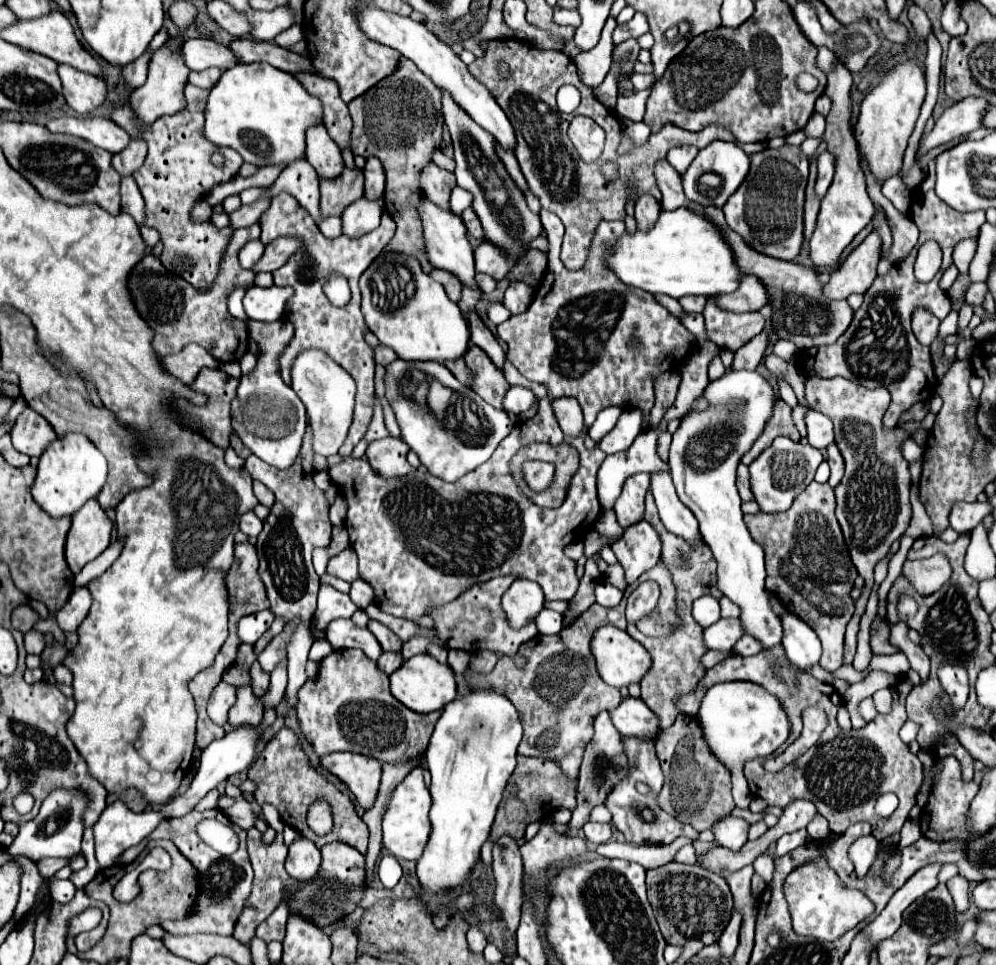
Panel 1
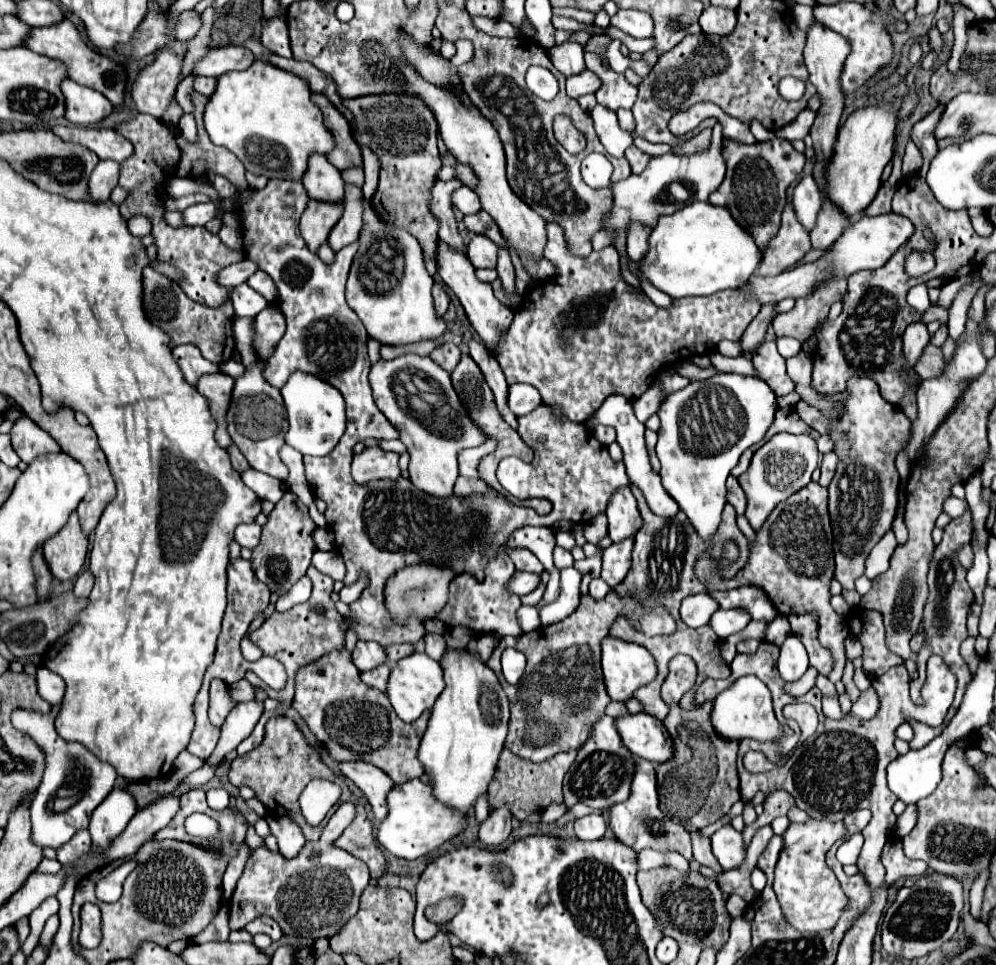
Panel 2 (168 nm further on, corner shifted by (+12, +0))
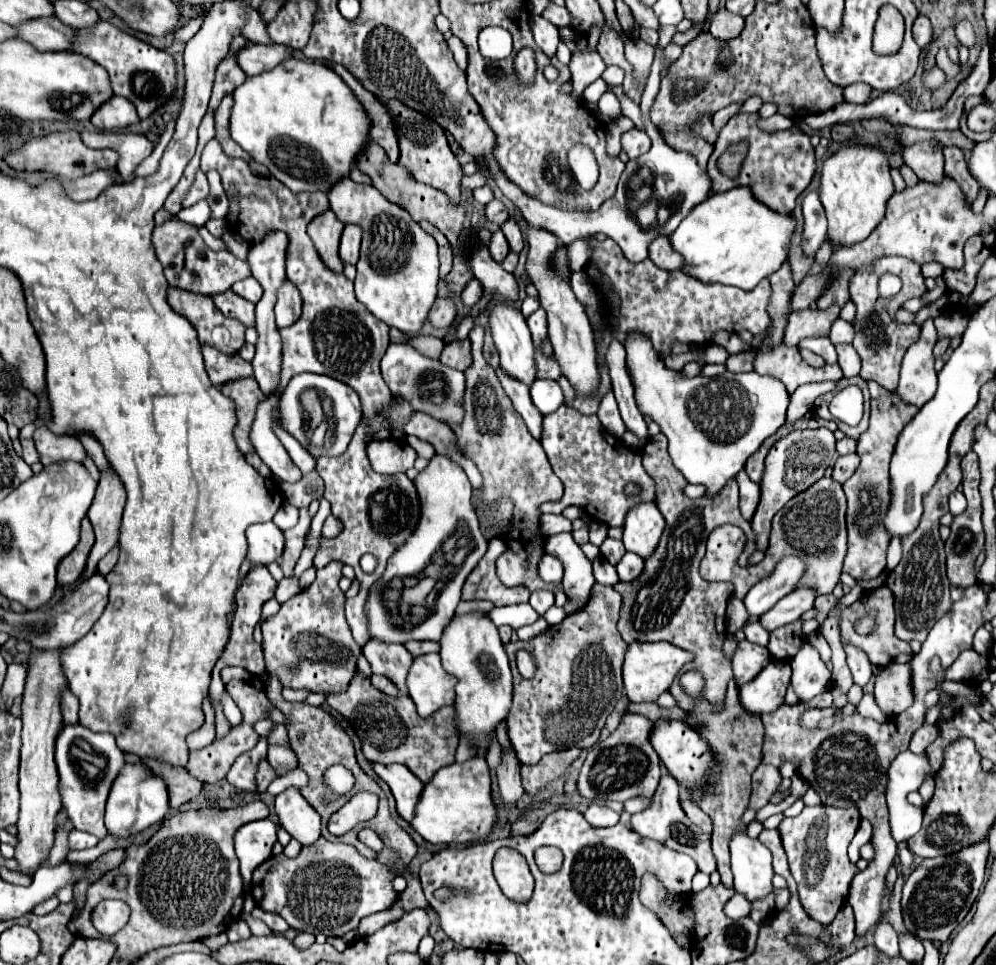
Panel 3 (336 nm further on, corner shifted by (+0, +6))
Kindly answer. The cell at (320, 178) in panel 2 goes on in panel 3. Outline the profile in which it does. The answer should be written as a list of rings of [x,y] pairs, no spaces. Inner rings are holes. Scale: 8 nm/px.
[[[345,176],[327,196],[331,210],[341,222],[359,224],[363,228],[361,258],[357,262],[355,278],[357,300],[387,326],[399,328],[405,334],[419,334],[439,290],[437,242],[409,216],[405,208],[389,202],[375,186],[357,184]]]

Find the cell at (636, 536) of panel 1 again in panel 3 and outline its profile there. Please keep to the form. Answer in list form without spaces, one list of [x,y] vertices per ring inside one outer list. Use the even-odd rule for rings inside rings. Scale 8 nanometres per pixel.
[[[627,552],[627,554],[619,560],[619,564],[615,566],[617,572],[619,572],[619,580],[629,582],[629,580],[637,578],[637,576],[641,574],[641,570],[643,570],[643,562],[645,562],[645,560],[643,560],[641,556],[637,556],[637,554],[633,554],[633,552]]]

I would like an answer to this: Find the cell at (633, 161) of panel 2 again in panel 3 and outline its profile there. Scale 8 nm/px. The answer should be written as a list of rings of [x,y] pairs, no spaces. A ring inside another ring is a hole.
[[[633,128],[621,136],[621,144],[623,144],[623,150],[627,152],[629,160],[633,160],[633,158],[639,158],[641,154],[645,154],[649,150],[651,140],[645,132]]]

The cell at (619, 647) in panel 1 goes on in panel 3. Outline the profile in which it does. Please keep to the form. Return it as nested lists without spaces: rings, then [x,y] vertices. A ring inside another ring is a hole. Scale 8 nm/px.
[[[631,642],[625,652],[623,662],[623,682],[625,682],[625,694],[631,702],[653,702],[659,694],[667,692],[673,678],[679,674],[683,664],[691,662],[693,654],[687,654],[685,650],[671,646],[669,642]]]

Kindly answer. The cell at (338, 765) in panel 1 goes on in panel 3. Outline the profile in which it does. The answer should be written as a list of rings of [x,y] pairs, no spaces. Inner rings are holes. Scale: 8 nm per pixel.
[[[371,764],[373,772],[385,780],[395,796],[395,802],[399,806],[399,816],[407,822],[413,818],[413,808],[417,804],[417,798],[423,790],[423,782],[407,770],[407,766],[401,764]]]

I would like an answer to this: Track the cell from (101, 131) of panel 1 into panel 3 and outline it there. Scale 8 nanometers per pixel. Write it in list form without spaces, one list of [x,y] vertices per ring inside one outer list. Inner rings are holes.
[[[81,132],[81,140],[91,148],[111,148],[119,154],[117,170],[123,176],[123,182],[133,180],[135,168],[153,152],[153,142],[143,134],[133,132]]]

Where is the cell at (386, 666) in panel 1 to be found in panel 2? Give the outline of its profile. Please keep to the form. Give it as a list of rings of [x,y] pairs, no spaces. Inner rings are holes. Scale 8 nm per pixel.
[[[381,666],[381,668],[369,670],[369,672],[361,672],[361,680],[363,680],[367,686],[385,692],[387,680],[389,680],[389,666]]]

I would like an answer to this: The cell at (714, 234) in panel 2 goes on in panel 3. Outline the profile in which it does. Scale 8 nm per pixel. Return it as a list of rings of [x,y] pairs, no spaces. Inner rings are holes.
[[[733,188],[729,192],[711,194],[703,204],[695,206],[679,224],[679,228],[669,234],[673,250],[677,250],[683,256],[683,272],[691,278],[697,278],[705,284],[729,284],[743,290],[753,290],[763,278],[767,278],[771,272],[779,270],[779,266],[787,258],[787,248],[791,234],[795,230],[793,216],[781,216],[765,204],[757,202],[747,188]]]

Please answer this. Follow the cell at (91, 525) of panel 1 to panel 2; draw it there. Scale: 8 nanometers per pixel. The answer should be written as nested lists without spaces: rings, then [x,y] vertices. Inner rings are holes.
[[[73,512],[73,516],[69,516],[61,532],[43,546],[43,558],[49,570],[53,572],[53,578],[65,582],[81,572],[87,558],[87,550],[89,550],[89,540],[81,532],[79,518]]]

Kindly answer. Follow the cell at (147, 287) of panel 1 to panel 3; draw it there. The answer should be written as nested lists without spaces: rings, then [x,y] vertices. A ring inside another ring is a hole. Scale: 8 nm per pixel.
[[[169,286],[169,290],[167,290],[167,302],[169,302],[169,306],[171,306],[177,314],[185,316],[185,318],[193,324],[193,328],[195,328],[197,334],[199,334],[199,342],[201,342],[201,344],[211,344],[213,348],[217,348],[217,350],[223,352],[223,354],[235,354],[235,352],[239,352],[239,348],[245,344],[245,326],[243,326],[239,320],[235,320],[235,318],[223,316],[223,314],[215,308],[215,304],[213,304],[213,300],[211,300],[209,296],[193,294],[193,292],[177,290],[175,286]]]

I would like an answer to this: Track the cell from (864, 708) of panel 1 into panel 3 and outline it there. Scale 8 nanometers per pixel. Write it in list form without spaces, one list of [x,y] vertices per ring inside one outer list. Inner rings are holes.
[[[891,664],[877,674],[875,702],[887,716],[897,716],[913,704],[909,664]]]

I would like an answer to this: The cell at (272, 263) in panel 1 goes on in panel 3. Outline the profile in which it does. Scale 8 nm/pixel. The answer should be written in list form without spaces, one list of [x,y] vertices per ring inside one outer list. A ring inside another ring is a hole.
[[[171,218],[163,226],[155,228],[153,244],[155,244],[155,250],[157,250],[157,258],[165,268],[167,282],[171,286],[177,286],[177,288],[183,288],[183,290],[189,290],[189,292],[213,296],[217,292],[229,290],[235,282],[251,276],[249,264],[245,260],[235,258],[227,250],[213,252],[209,246],[205,246],[205,242],[199,236],[195,226],[185,224],[177,218]]]

